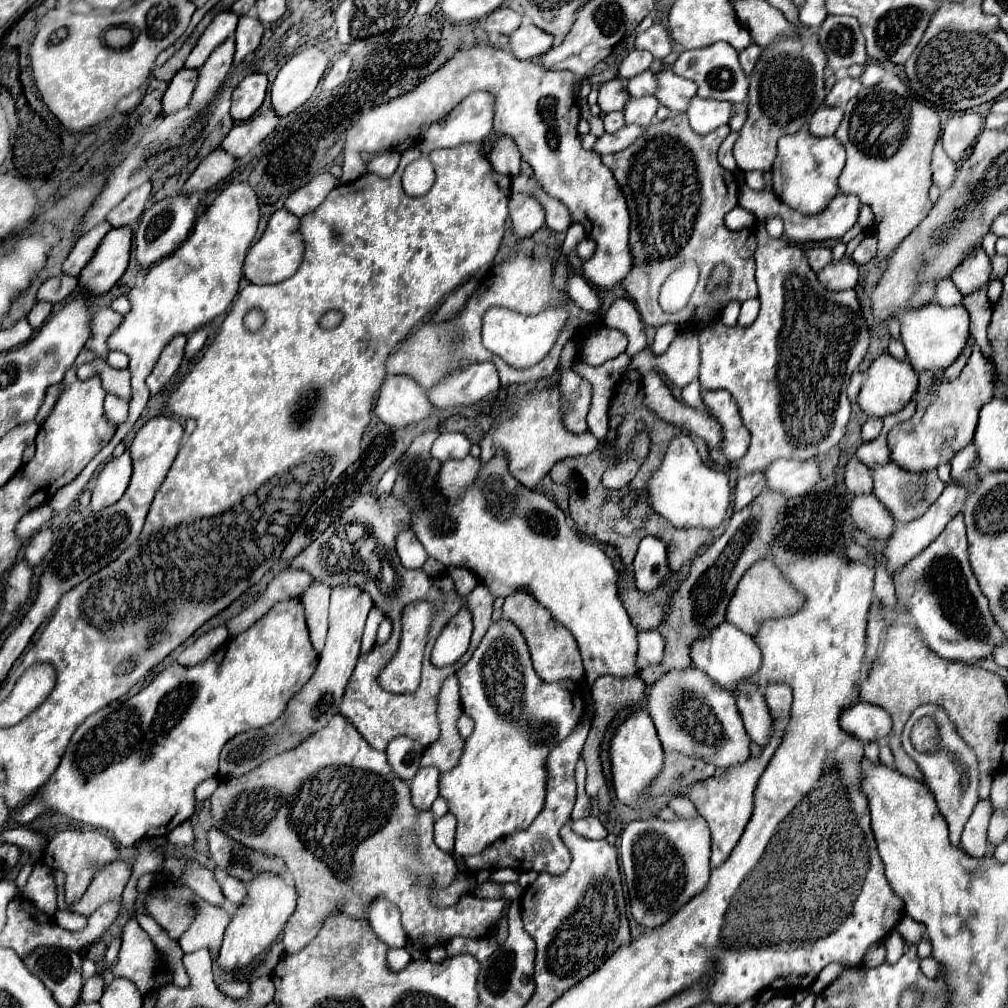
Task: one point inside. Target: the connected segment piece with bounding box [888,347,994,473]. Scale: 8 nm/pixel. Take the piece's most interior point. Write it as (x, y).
(943, 424)

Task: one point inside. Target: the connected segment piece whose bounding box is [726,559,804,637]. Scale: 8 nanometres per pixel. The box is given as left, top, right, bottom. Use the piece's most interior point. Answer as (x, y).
(762, 593)

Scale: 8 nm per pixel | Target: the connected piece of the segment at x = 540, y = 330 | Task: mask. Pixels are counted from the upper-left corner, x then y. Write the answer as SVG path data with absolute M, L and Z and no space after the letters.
M502 307L490 308L490 311L484 315L484 325L482 325L484 347L502 357L508 365L514 365L514 367L536 365L552 349L558 333L564 329L566 317L568 315L564 307L550 307L536 317L512 313L510 309Z

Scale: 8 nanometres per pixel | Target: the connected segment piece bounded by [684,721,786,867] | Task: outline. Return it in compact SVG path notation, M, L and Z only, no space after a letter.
M774 721L774 727L772 727L772 735L768 739L768 743L764 745L760 757L750 757L748 761L736 765L736 767L730 767L730 769L724 769L720 773L716 773L714 777L708 777L704 781L698 781L694 785L688 785L684 789L684 797L688 797L698 813L702 817L706 817L708 825L710 825L710 831L712 831L712 867L718 867L720 863L724 863L730 855L730 851L736 847L738 839L742 837L744 833L744 827L752 815L752 795L754 795L754 789L758 785L758 779L760 775L764 773L768 761L772 759L774 751L778 749L782 737L784 737L784 727L786 723L778 723Z

